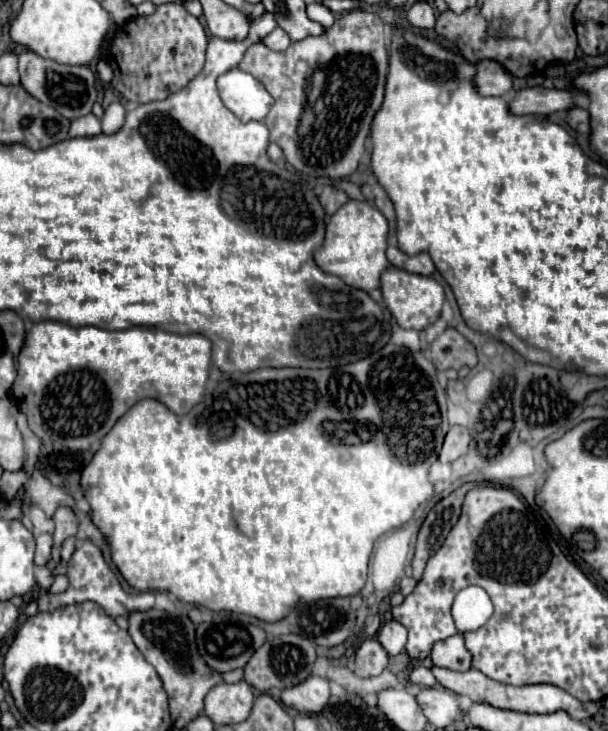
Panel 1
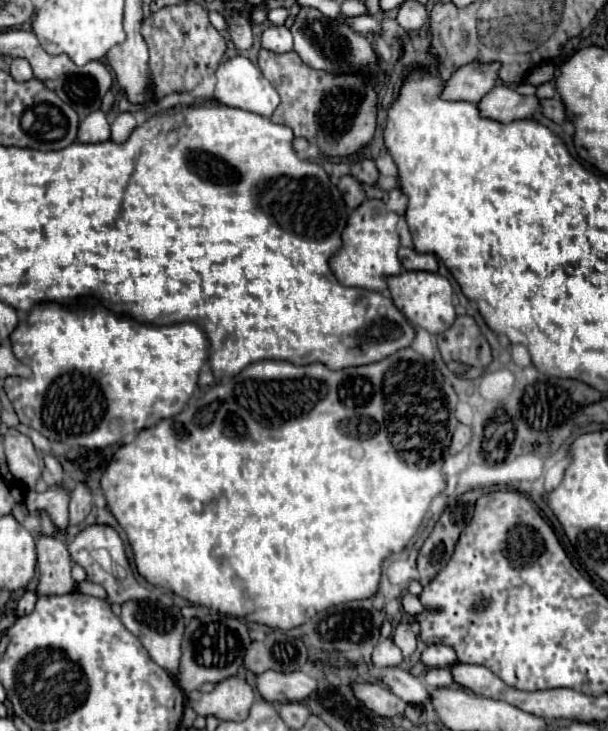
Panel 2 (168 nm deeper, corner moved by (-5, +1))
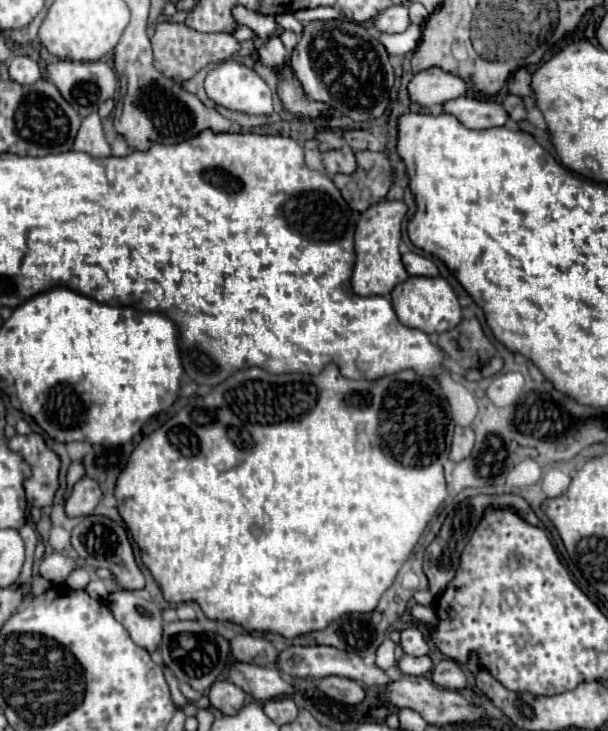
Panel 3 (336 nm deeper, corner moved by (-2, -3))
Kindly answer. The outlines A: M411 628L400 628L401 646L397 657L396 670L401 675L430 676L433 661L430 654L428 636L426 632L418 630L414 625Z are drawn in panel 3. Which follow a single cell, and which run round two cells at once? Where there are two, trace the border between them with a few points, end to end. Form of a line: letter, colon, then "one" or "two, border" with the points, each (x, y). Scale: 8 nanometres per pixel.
A: two, border (400, 652), (402, 651), (414, 656), (428, 656)

